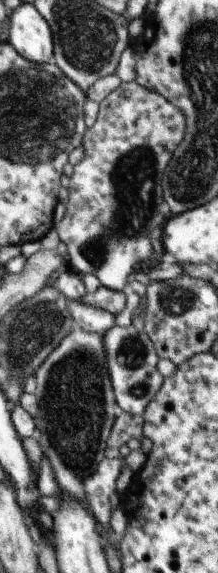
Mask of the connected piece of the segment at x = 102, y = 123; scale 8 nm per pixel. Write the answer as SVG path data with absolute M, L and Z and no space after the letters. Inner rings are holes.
M135 80L128 83L122 83L117 93L110 94L99 103L99 113L96 122L91 128L87 128L84 133L83 143L84 158L83 160L73 166L73 174L70 176L70 184L68 188L68 201L66 205L66 212L64 218L60 220L59 224L53 225L54 230L58 232L58 236L61 240L62 250L67 259L67 266L69 269L79 272L93 272L98 280L101 280L101 284L106 288L111 288L114 292L127 292L129 290L128 283L130 277L138 270L139 265L146 257L150 259L152 253L155 250L151 244L150 230L146 226L150 226L148 222L164 222L166 215L164 212L160 212L160 204L164 202L163 188L161 186L162 176L164 176L164 170L168 166L169 159L174 156L174 151L178 144L184 140L186 136L186 120L184 120L184 114L174 106L170 104L169 100L166 100L161 94L152 92L143 86L140 86Z

